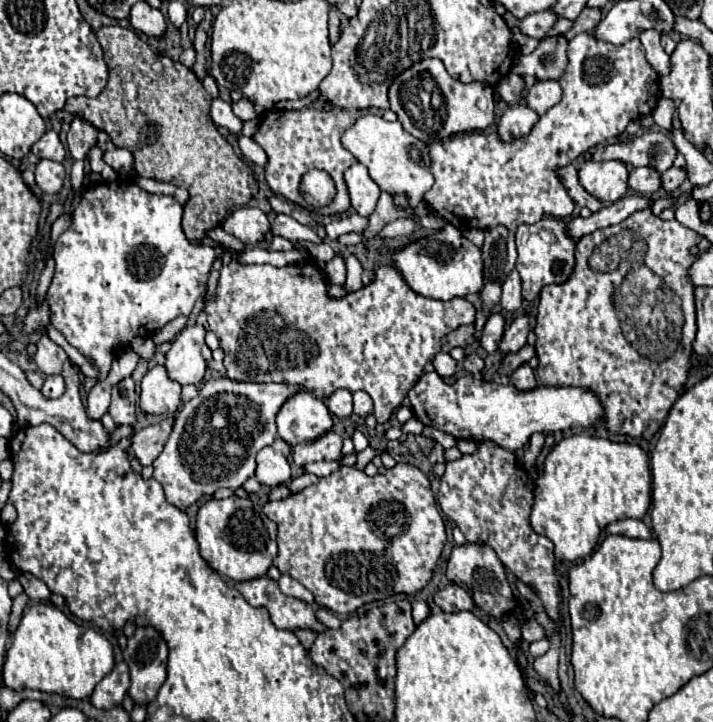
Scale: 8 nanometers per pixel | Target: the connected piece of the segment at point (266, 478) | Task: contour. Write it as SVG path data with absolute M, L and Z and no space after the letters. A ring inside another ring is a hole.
M264 447L256 455L254 477L266 487L278 487L290 481L290 463L282 453L274 451L272 447Z

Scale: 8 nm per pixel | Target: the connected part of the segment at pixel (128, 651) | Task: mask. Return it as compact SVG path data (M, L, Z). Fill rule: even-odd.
M138 627L134 637L128 639L128 647L124 649L124 661L130 667L130 689L128 695L134 701L134 705L148 705L158 689L162 687L162 683L166 681L166 661L168 661L168 647L162 639L162 635L152 629L152 627Z

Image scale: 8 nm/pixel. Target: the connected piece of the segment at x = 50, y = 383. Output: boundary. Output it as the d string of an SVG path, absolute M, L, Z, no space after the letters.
M50 375L50 377L46 377L46 383L44 383L41 391L47 399L56 399L64 393L64 389L66 389L64 377L62 375Z

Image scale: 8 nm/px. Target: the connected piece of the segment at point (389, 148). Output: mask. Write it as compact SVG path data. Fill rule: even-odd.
M366 113L354 121L354 125L342 135L342 145L362 163L368 167L370 177L376 181L376 185L390 193L390 195L406 195L408 203L413 209L422 201L424 193L432 187L434 177L430 173L430 155L428 145L410 133L404 131L404 127L394 121L388 123L378 115Z

